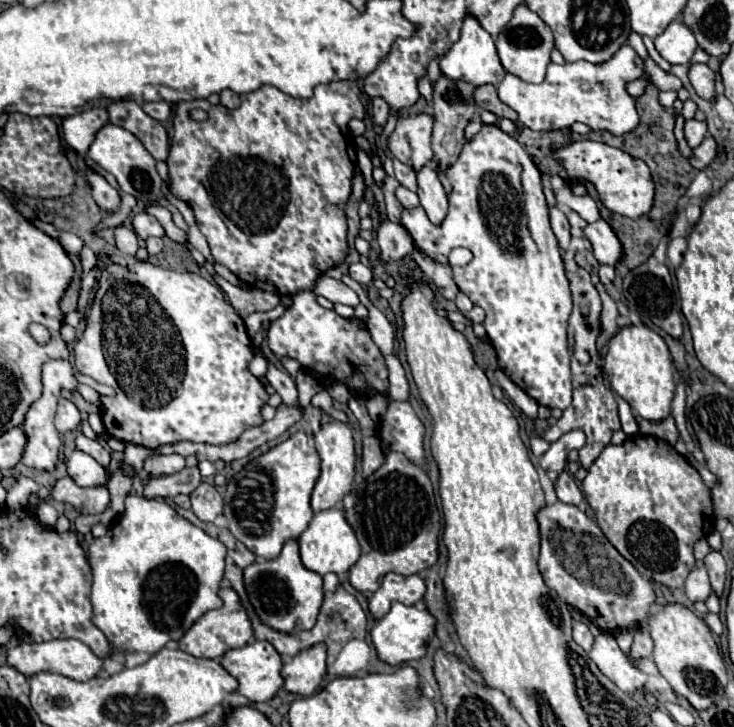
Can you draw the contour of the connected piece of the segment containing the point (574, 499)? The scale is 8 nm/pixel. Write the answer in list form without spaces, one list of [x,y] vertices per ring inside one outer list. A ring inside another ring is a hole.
[[[564,472],[564,474],[558,478],[558,482],[554,484],[554,488],[556,488],[556,496],[558,496],[560,502],[572,504],[572,506],[582,506],[584,496],[582,496],[582,492],[580,492],[580,488],[578,488],[578,484],[574,482],[574,478],[572,478],[570,472]]]

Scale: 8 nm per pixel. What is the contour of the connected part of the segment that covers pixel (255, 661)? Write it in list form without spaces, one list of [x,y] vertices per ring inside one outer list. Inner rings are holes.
[[[252,640],[248,642],[246,646],[242,648],[234,648],[234,650],[228,650],[222,658],[220,658],[220,664],[224,670],[228,670],[228,674],[232,678],[236,678],[238,682],[238,688],[236,688],[236,694],[248,698],[250,702],[266,702],[270,700],[282,686],[282,676],[280,676],[280,668],[282,668],[282,658],[280,654],[274,650],[272,644],[268,642],[258,642],[258,640]]]

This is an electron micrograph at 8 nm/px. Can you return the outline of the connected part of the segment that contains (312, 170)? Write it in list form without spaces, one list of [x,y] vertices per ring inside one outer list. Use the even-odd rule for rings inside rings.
[[[356,82],[316,86],[314,96],[306,100],[264,86],[244,94],[242,104],[234,110],[222,104],[212,106],[208,100],[180,102],[176,106],[174,138],[166,160],[172,180],[170,190],[194,210],[196,224],[206,236],[212,256],[252,288],[278,296],[312,290],[318,276],[344,260],[348,252],[344,204],[348,202],[356,168],[356,144],[348,122],[366,116],[358,94]],[[192,108],[206,110],[208,120],[190,120],[188,112]]]

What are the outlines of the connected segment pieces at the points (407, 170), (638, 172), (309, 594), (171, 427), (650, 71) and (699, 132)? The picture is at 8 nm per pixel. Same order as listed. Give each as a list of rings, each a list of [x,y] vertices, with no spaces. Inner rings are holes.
[[[394,160],[394,176],[398,178],[398,182],[400,182],[404,188],[408,188],[408,190],[416,192],[416,188],[418,188],[416,172],[414,172],[410,166],[402,164],[400,160]]]
[[[580,140],[562,148],[554,148],[554,158],[562,164],[570,178],[594,182],[600,200],[608,210],[632,220],[638,220],[640,216],[650,212],[654,202],[654,182],[648,166],[642,160],[632,158],[620,148],[612,148],[604,142],[592,140]]]
[[[296,540],[286,542],[278,558],[258,558],[254,564],[250,564],[244,570],[244,588],[258,618],[270,628],[276,628],[276,632],[288,634],[310,630],[316,624],[316,616],[324,598],[322,576],[302,566]]]
[[[130,262],[128,268],[122,268],[122,266],[110,266],[108,268],[106,276],[100,278],[100,288],[94,296],[90,310],[88,310],[86,332],[74,346],[76,368],[82,374],[94,378],[96,382],[102,382],[102,384],[114,388],[114,396],[100,396],[100,404],[102,404],[100,412],[102,412],[102,422],[104,422],[106,432],[112,438],[118,438],[118,440],[130,442],[130,444],[138,444],[144,448],[158,448],[162,442],[182,442],[182,440],[208,442],[214,446],[224,446],[224,444],[230,444],[232,440],[236,440],[236,436],[240,436],[240,432],[254,428],[256,424],[262,424],[264,418],[262,418],[260,410],[268,402],[270,396],[268,396],[264,384],[248,372],[248,362],[252,360],[252,356],[254,356],[254,346],[252,346],[252,340],[246,332],[244,320],[234,312],[234,308],[228,304],[228,300],[224,298],[224,294],[218,286],[204,280],[200,274],[190,274],[190,272],[180,274],[180,272],[160,268],[152,262],[144,262],[144,264]]]
[[[650,57],[646,59],[644,67],[646,74],[660,91],[678,92],[683,87],[677,76],[673,73],[665,73]]]
[[[686,120],[686,126],[684,126],[684,132],[686,132],[686,142],[690,148],[696,148],[702,144],[704,136],[706,136],[706,122],[698,122],[698,120]]]

